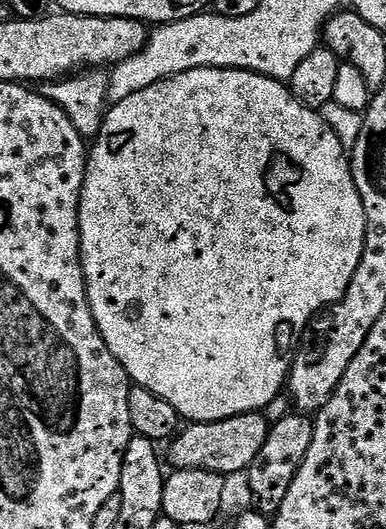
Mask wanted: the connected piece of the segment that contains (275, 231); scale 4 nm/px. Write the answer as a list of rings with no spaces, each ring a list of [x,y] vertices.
[[[187,70],[184,74],[173,74],[171,78],[163,78],[161,82],[156,82],[150,88],[142,88],[142,92],[134,92],[130,96],[126,96],[126,100],[115,103],[105,113],[100,133],[91,143],[84,186],[80,190],[80,259],[84,269],[88,303],[92,309],[92,315],[98,324],[98,332],[102,336],[102,340],[106,340],[106,348],[110,348],[112,355],[120,361],[129,379],[135,385],[154,392],[154,396],[162,396],[162,400],[166,400],[166,404],[174,407],[180,413],[181,419],[187,420],[189,423],[217,422],[239,414],[254,414],[263,411],[265,409],[263,406],[270,405],[279,394],[282,394],[288,380],[288,371],[292,369],[292,360],[298,349],[298,343],[303,338],[305,330],[309,329],[310,323],[321,311],[335,306],[346,296],[346,292],[350,288],[350,280],[362,260],[365,236],[364,205],[360,199],[344,145],[338,140],[338,136],[334,136],[334,132],[324,123],[324,119],[317,111],[312,110],[309,106],[303,106],[292,95],[291,89],[285,83],[283,86],[280,80],[268,78],[265,74],[256,74],[252,70],[235,72]]]

